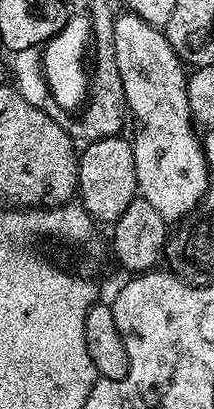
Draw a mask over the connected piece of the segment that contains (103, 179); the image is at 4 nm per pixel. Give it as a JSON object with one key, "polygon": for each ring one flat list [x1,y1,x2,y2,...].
{"polygon":[[120,135,99,138,97,141,87,142,83,148,78,157,76,176,79,204,84,206,93,222,115,223,122,215,122,211,126,211,126,207,130,207,132,200,138,196,131,140]]}

